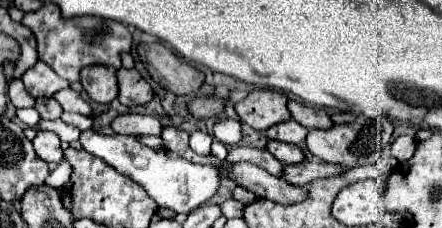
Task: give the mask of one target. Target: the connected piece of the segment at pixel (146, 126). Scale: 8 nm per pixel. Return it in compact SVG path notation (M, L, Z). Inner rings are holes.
M135 113L117 115L113 119L111 127L119 135L161 135L161 129L163 129L163 125L159 123L157 117L135 115Z

